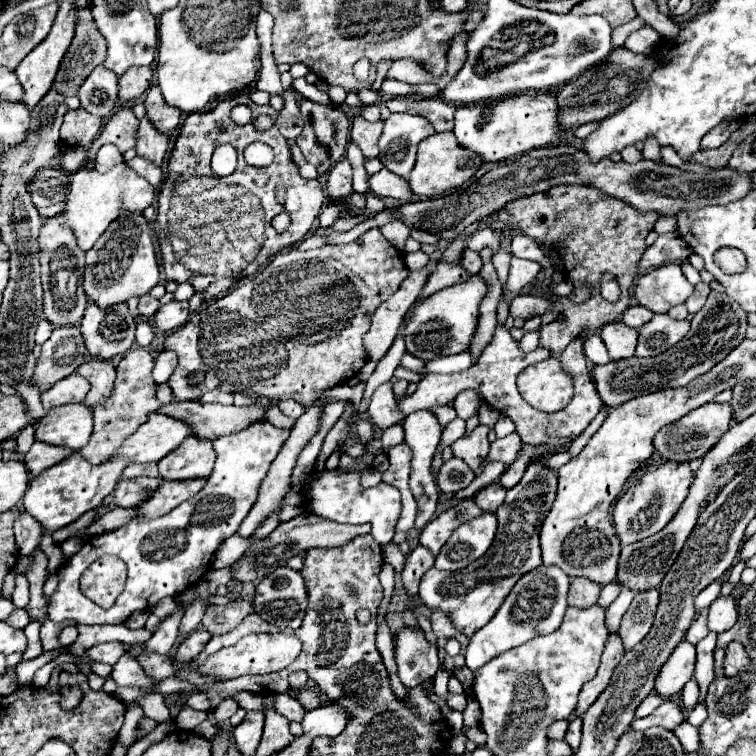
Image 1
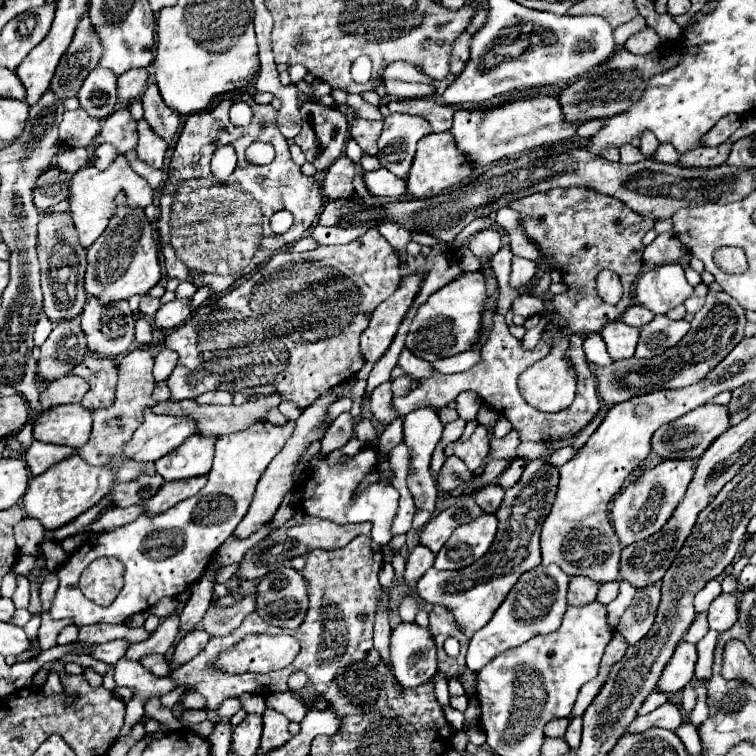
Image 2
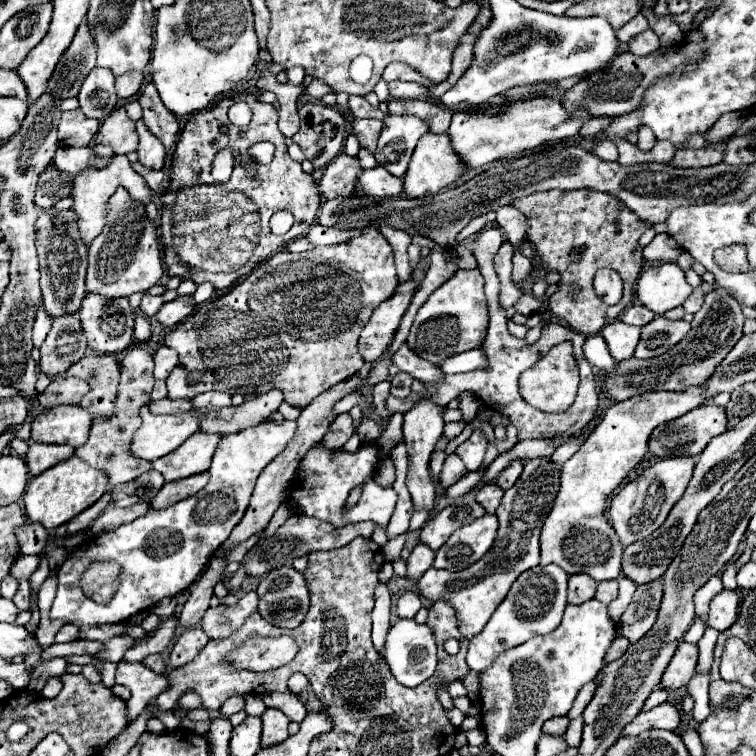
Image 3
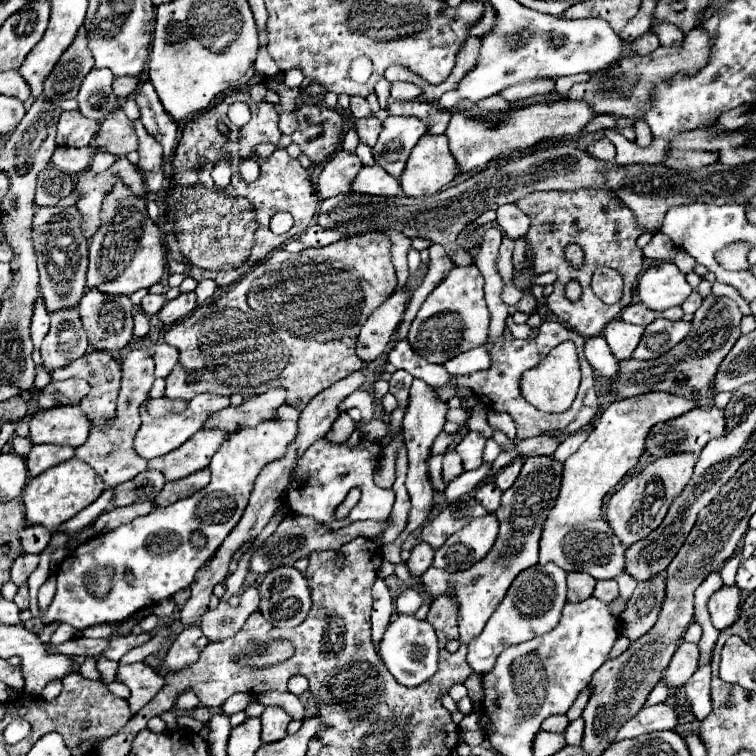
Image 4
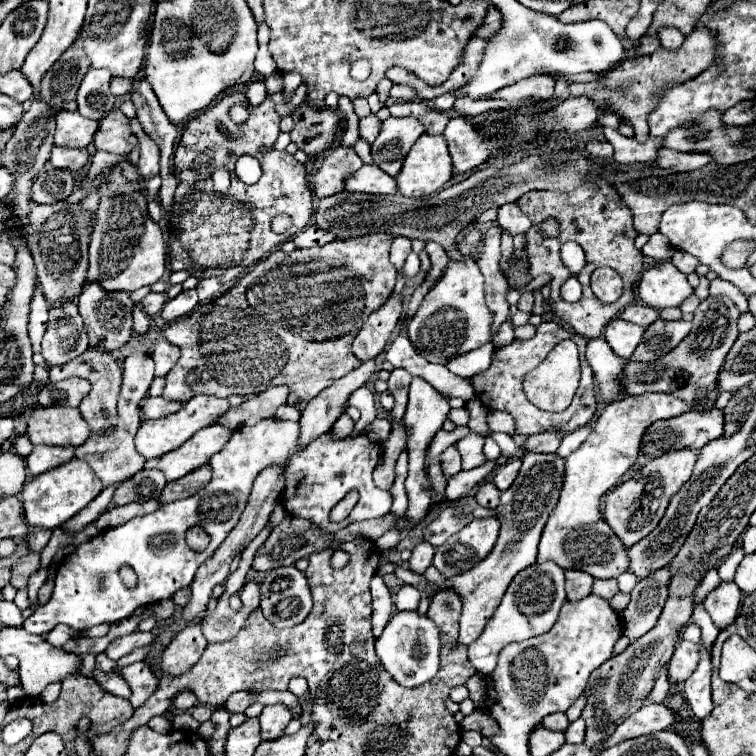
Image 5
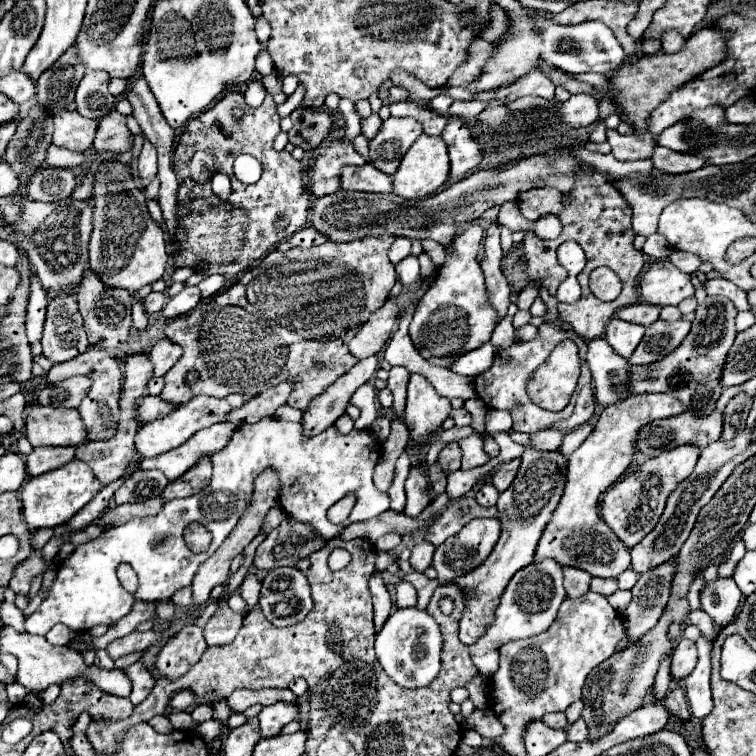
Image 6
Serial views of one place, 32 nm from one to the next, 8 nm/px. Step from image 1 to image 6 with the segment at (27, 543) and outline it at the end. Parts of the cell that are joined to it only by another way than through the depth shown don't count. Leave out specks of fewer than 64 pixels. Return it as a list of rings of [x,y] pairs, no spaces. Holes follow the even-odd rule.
[[[52,528],[36,530],[36,534],[32,534],[32,546],[34,546],[34,548],[42,548],[52,536],[54,536],[54,530],[52,530]]]

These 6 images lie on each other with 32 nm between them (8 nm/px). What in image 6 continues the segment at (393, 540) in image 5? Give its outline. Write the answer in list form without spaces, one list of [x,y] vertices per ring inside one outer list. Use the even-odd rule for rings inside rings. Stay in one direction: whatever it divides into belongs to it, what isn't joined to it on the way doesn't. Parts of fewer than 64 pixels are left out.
[[[386,534],[386,536],[382,536],[382,538],[378,538],[378,540],[374,542],[374,548],[376,548],[376,550],[390,552],[390,550],[394,550],[398,544],[400,544],[400,536],[398,536],[398,534]]]

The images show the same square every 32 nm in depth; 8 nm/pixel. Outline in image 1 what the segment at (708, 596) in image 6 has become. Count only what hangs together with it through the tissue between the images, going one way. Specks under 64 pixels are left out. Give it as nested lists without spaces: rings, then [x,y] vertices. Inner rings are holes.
[[[720,596],[712,602],[708,612],[708,628],[714,632],[730,630],[738,620],[736,600],[732,596]]]

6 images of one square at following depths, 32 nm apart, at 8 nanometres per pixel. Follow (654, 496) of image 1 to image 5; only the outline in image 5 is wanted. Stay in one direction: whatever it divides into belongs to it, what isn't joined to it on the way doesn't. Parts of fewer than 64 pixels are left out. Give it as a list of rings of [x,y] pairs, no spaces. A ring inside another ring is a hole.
[[[696,450],[664,452],[662,456],[650,460],[646,466],[642,466],[642,472],[636,472],[632,478],[618,484],[616,488],[612,488],[606,494],[604,520],[614,530],[614,534],[622,540],[622,544],[626,548],[634,546],[638,540],[648,536],[658,526],[672,494],[678,492],[680,486],[692,476],[696,458],[698,458]]]

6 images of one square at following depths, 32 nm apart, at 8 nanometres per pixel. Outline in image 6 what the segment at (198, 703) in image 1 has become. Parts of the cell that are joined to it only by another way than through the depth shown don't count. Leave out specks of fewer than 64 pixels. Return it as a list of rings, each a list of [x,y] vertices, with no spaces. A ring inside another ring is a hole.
[[[180,690],[170,698],[170,710],[178,712],[178,710],[186,710],[190,704],[194,702],[194,696],[190,690]]]

